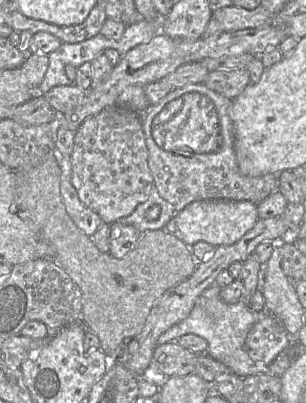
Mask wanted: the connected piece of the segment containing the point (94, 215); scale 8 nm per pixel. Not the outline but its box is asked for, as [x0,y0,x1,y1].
[55,147,103,238]

